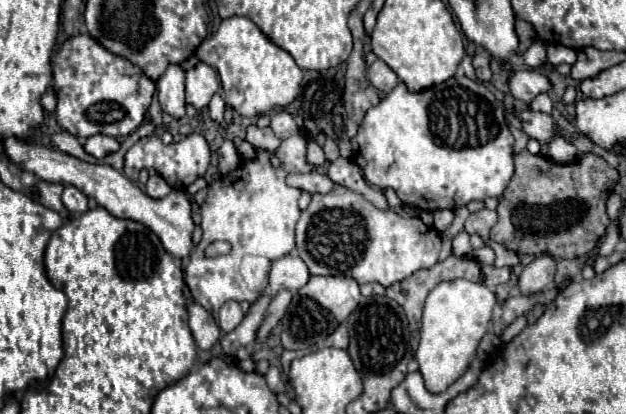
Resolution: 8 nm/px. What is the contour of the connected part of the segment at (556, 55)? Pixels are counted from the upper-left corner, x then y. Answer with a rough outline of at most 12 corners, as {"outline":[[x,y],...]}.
{"outline":[[551,45],[547,51],[549,63],[577,61],[575,49]]}

